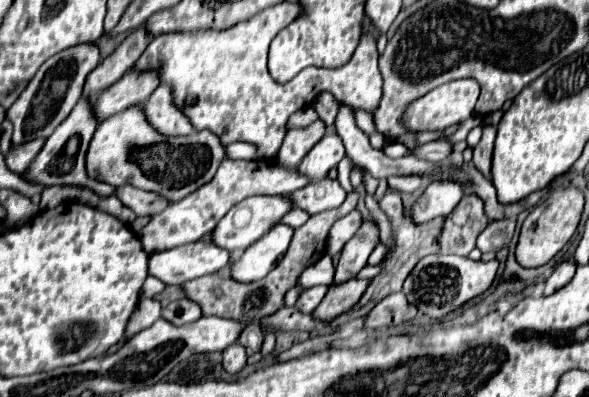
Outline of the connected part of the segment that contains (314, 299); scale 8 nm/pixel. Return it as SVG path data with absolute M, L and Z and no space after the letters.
M312 286L312 288L302 290L300 296L298 296L298 300L296 300L296 308L302 314L310 314L312 308L316 308L320 304L320 300L324 298L326 292L328 292L328 286Z

